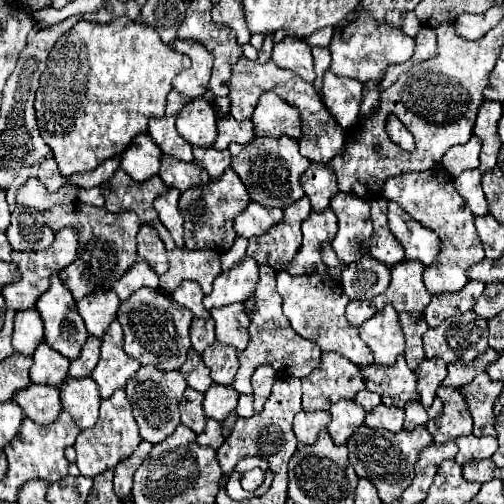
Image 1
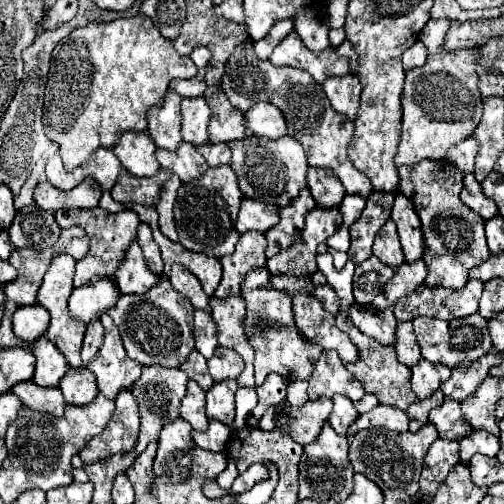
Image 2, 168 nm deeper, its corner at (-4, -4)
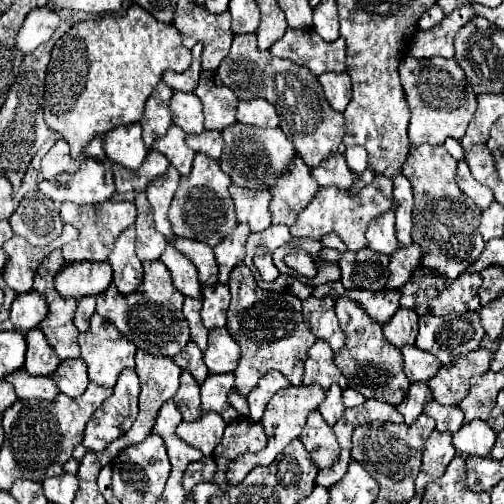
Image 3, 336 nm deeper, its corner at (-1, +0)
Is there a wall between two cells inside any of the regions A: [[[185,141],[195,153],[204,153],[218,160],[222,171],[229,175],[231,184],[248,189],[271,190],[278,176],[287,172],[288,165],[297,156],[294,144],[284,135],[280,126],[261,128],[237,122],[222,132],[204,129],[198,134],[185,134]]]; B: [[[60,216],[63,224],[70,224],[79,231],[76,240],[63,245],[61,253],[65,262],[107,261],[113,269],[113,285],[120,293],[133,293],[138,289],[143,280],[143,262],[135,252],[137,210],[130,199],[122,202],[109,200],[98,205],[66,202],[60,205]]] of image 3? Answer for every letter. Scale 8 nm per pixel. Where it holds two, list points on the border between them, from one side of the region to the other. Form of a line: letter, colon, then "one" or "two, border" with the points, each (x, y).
A: two, border (222, 132), (223, 144), (218, 160)
B: two, border (133, 225), (127, 226), (115, 238), (107, 260)

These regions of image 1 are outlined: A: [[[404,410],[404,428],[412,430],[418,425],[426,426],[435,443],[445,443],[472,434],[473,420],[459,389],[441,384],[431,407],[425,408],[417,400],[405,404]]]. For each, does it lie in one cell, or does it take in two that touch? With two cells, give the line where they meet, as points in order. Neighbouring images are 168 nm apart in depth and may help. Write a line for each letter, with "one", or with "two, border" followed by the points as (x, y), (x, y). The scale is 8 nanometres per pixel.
A: two, border (436, 396), (441, 400), (441, 410), (426, 425)

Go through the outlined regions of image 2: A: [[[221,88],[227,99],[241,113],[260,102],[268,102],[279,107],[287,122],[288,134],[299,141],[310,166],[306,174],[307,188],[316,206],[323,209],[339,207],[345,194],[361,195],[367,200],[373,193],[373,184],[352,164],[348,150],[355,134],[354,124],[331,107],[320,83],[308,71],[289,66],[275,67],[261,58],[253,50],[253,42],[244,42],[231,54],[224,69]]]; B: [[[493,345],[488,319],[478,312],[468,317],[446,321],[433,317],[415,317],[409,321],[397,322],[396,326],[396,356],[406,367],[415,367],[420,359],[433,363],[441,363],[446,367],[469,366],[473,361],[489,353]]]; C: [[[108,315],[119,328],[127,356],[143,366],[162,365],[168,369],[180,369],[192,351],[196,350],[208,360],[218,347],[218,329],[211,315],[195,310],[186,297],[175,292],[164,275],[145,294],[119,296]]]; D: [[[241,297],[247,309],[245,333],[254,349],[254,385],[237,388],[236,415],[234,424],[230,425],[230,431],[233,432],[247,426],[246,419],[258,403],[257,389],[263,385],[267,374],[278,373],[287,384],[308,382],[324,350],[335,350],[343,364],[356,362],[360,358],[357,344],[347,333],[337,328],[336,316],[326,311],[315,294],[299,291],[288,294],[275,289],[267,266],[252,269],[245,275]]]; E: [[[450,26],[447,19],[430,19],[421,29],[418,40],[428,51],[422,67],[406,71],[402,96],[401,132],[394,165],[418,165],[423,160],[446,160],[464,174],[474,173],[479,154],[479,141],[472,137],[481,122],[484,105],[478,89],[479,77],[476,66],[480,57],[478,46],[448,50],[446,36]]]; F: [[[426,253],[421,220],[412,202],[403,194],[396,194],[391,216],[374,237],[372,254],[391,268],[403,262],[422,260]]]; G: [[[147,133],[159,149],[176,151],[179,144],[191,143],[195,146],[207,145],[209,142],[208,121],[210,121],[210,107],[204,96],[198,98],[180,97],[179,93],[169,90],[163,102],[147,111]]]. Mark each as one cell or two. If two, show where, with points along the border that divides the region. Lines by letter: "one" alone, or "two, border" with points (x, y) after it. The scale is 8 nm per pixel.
A: two, border (310, 167), (326, 168), (340, 181), (346, 193)
B: two, border (412, 320), (413, 332), (422, 357)
C: two, border (196, 310), (191, 321), (193, 346), (195, 349)
D: two, border (290, 294), (291, 312), (297, 330), (303, 336), (316, 342), (323, 350)
E: two, border (471, 136), (469, 135), (452, 145), (446, 151), (446, 159)
F: two, border (390, 218), (396, 226), (405, 261)
G: two, border (184, 98), (179, 106), (181, 115), (180, 134), (184, 141)

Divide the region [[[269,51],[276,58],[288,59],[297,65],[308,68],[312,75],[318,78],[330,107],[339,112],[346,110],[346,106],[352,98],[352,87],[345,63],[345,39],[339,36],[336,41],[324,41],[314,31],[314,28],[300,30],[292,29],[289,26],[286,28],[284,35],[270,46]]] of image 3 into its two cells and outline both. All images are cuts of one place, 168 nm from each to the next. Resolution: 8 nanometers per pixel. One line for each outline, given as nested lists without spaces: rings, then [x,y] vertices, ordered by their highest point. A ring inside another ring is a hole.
[[[286,28],[284,35],[270,46],[270,53],[279,59],[288,59],[309,69],[312,75],[343,73],[346,68],[346,42],[342,37],[336,41],[324,41],[314,28]]]
[[[348,72],[322,73],[318,77],[318,82],[322,86],[330,107],[336,111],[344,112],[352,98],[351,79]]]

